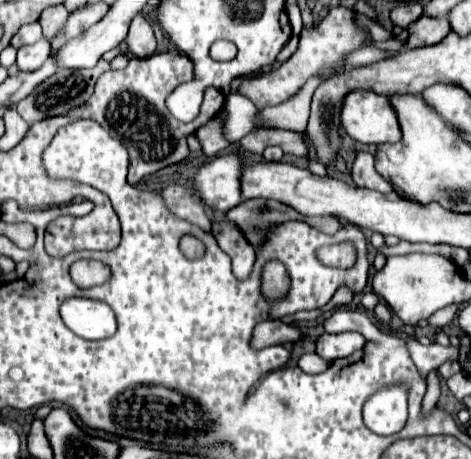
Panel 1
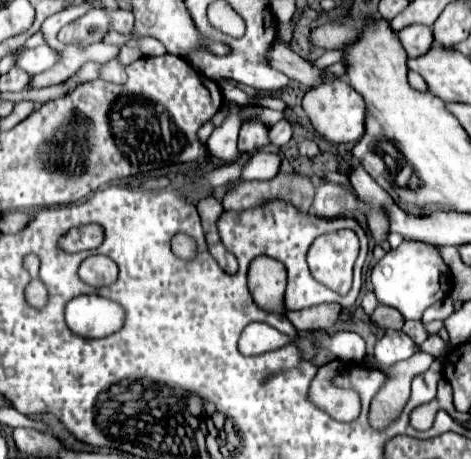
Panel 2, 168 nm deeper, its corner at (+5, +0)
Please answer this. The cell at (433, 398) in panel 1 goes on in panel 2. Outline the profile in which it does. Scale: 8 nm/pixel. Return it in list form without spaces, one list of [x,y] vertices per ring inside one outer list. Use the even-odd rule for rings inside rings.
[[[419,352],[405,362],[385,368],[385,374],[389,372],[387,384],[375,394],[375,400],[371,404],[371,426],[373,428],[383,428],[385,424],[389,424],[389,420],[405,406],[409,398],[411,380],[417,374],[423,374],[425,370],[429,370],[433,360],[435,358],[431,354]]]

